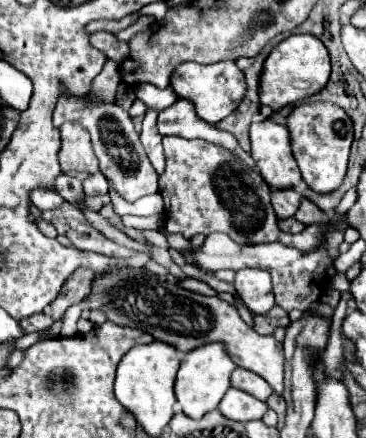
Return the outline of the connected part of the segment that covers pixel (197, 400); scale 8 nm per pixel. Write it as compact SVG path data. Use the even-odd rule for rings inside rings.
M205 344L195 348L193 352L187 352L181 360L181 366L175 378L175 396L177 396L177 402L181 404L181 410L189 418L201 418L209 410L215 410L231 386L229 378L233 370L235 370L235 364L229 358L229 354L225 354L221 344Z

